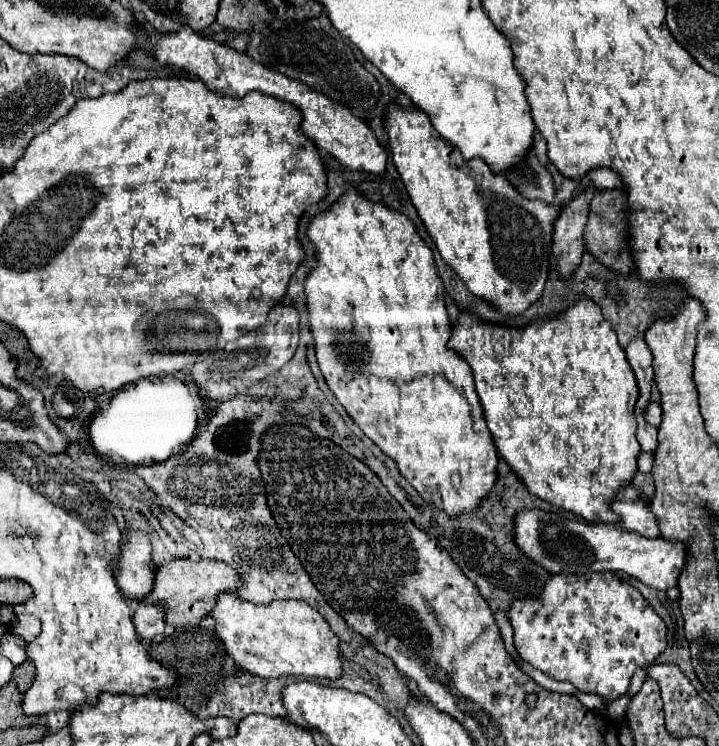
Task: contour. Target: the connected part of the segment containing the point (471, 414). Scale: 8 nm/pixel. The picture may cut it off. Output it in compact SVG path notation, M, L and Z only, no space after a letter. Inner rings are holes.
M348 187L340 199L336 199L330 209L318 213L312 217L308 223L306 231L310 243L316 247L316 265L304 279L304 291L306 291L306 309L308 309L308 319L310 319L310 333L316 341L316 359L320 365L320 371L330 387L330 391L336 395L336 399L342 403L346 413L356 421L356 425L364 431L366 437L370 437L388 457L392 457L398 463L400 473L410 481L410 485L430 503L434 503L438 509L444 509L448 515L458 515L462 511L474 511L478 503L490 493L494 481L496 481L496 463L498 463L498 453L492 441L492 435L486 427L484 415L482 415L482 405L480 399L474 391L474 379L472 379L472 369L464 359L448 349L448 339L450 339L450 319L446 313L444 305L444 287L442 281L436 275L434 267L434 255L432 249L420 239L416 225L400 211L394 211L386 207L384 203L374 203L366 195L362 195L358 189Z

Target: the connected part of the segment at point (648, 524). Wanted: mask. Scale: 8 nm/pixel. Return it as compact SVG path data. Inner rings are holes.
M614 501L612 503L612 511L618 515L618 523L616 527L622 527L626 531L634 531L640 533L644 537L658 537L658 521L652 515L652 511L648 507L644 507L640 501L634 503L622 503L622 501Z

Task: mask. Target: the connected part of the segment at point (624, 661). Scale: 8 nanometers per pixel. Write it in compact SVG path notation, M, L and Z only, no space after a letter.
M612 571L590 575L552 575L540 595L530 599L514 599L508 619L514 629L514 647L518 655L546 675L568 681L584 693L596 693L608 701L618 699L630 687L636 669L648 667L666 649L666 623L628 581Z

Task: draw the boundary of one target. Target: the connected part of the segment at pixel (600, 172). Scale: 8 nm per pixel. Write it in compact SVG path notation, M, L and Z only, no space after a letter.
M598 167L598 169L592 169L590 175L586 175L582 181L582 185L594 185L596 189L620 189L624 187L624 181L622 177L610 169L610 167Z

